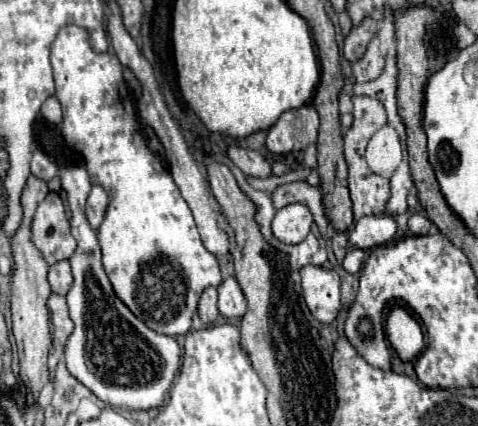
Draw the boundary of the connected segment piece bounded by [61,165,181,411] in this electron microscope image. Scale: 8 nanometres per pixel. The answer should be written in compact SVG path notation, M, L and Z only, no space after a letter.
M83 165L61 169L61 187L67 193L71 209L71 235L77 241L75 253L69 257L73 269L73 285L67 293L67 305L75 323L65 345L65 361L69 373L81 381L103 403L121 409L151 409L165 403L167 391L179 371L181 349L173 337L159 335L139 321L127 305L117 299L109 277L101 263L97 233L85 217L85 201L91 181Z

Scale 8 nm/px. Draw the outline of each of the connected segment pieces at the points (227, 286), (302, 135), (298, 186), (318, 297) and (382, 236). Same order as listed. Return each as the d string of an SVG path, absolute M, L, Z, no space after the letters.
M229 277L225 279L219 287L219 301L217 301L217 307L219 307L219 313L227 319L231 317L243 317L243 313L247 311L247 303L245 303L245 297L243 297L243 291L239 289L239 283L235 281L235 277Z
M311 105L283 113L277 123L269 129L267 149L271 153L289 155L291 151L307 149L317 141L319 115Z
M297 181L297 183L287 183L287 185L281 185L273 191L273 205L275 209L283 209L285 205L289 203L303 203L311 209L313 217L315 217L315 223L319 225L321 233L325 235L327 229L329 229L329 223L325 219L325 213L323 213L323 205L321 205L321 191L313 185L309 185L307 181Z
M305 265L299 273L301 273L301 295L309 311L321 323L331 323L341 307L339 301L341 279L337 271Z
M365 215L355 223L355 229L349 233L349 245L359 249L379 247L391 241L397 233L397 221L393 215Z

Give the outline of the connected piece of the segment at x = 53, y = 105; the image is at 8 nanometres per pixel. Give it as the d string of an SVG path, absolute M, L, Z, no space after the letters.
M49 97L49 99L43 103L41 115L43 115L49 123L55 123L55 125L59 125L59 123L63 121L63 117L61 117L61 105L59 105L57 97Z

